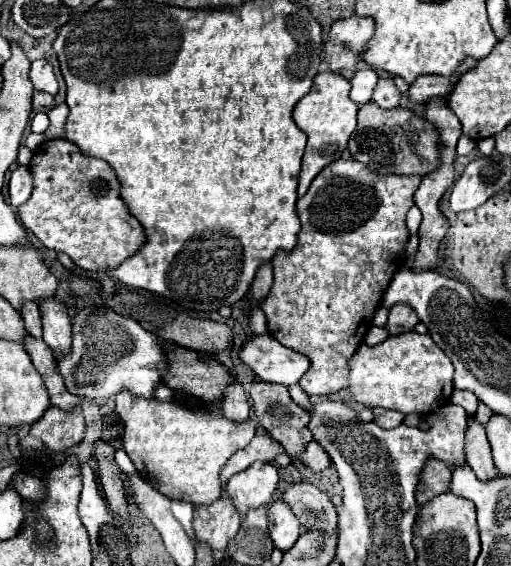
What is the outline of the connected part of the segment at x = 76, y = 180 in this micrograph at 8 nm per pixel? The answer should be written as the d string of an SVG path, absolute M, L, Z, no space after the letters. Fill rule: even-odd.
M50 139L34 149L30 171L34 175L34 191L32 197L18 209L20 221L42 241L44 247L66 253L76 267L90 273L106 273L136 255L146 243L144 227L130 213L120 195L120 181L106 161L82 155L82 151L68 139Z

